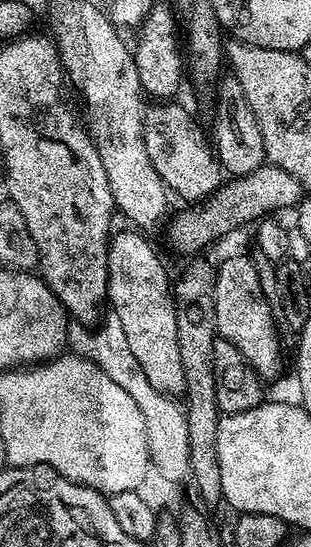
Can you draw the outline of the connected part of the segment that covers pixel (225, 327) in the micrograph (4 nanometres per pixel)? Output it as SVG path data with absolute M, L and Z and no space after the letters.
M230 256L221 265L217 265L215 274L215 322L217 335L232 342L240 354L248 361L263 381L270 379L282 368L282 351L284 345L278 335L279 321L260 286L260 274L253 259L246 256Z

